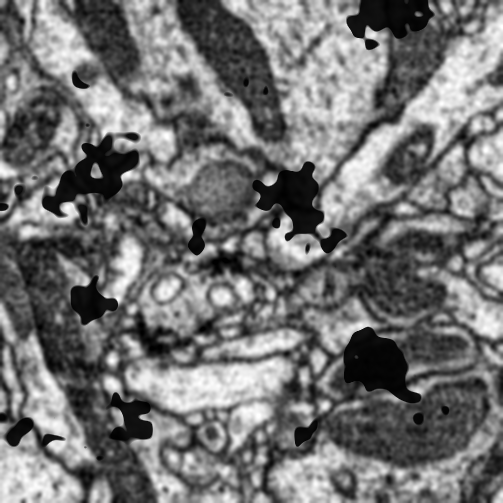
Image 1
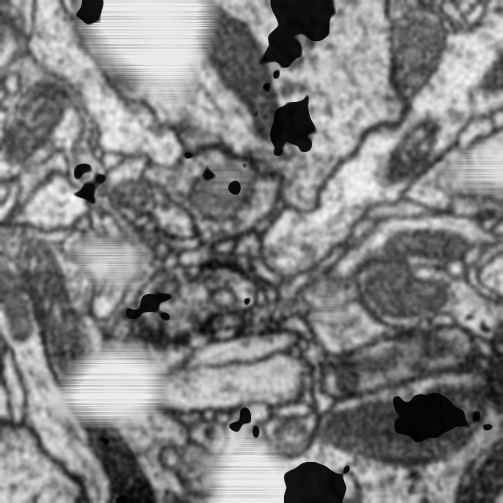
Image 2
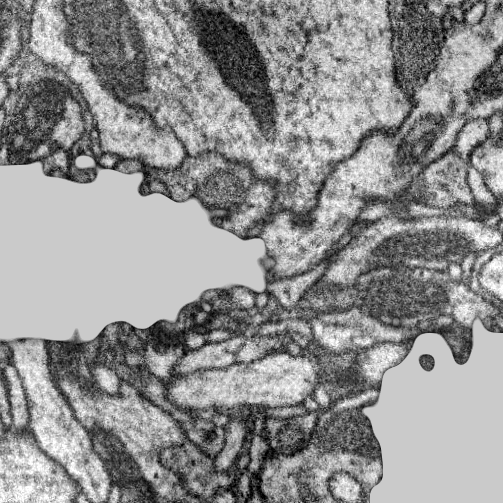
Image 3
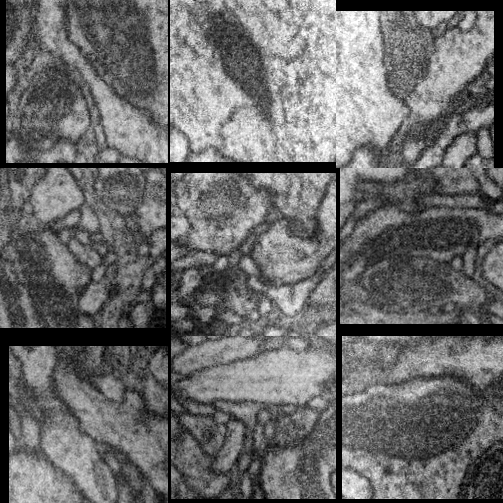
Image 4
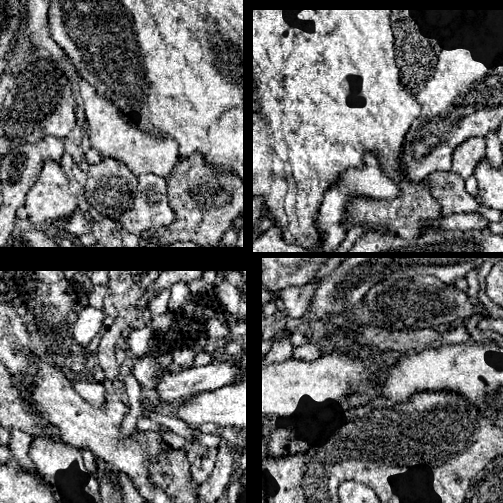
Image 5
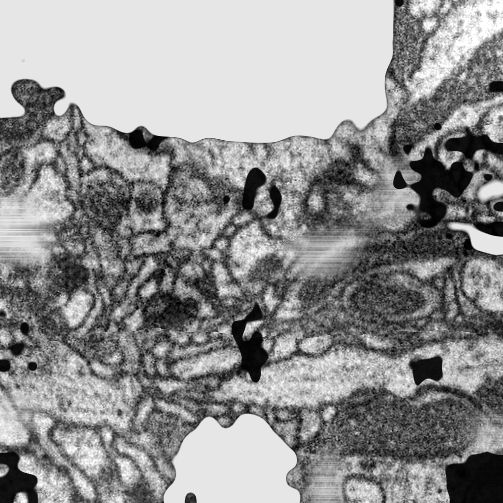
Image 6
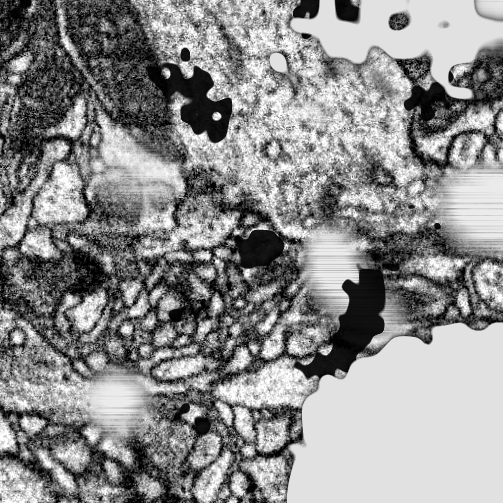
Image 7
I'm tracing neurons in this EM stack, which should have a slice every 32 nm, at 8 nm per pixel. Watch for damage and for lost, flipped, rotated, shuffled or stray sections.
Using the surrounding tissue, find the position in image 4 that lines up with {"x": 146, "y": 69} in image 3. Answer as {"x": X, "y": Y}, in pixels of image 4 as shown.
{"x": 151, "y": 64}

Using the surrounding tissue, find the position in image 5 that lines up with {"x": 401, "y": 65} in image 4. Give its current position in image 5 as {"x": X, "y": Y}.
{"x": 411, "y": 65}

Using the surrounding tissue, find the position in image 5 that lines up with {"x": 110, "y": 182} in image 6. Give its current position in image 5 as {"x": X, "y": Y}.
{"x": 115, "y": 176}

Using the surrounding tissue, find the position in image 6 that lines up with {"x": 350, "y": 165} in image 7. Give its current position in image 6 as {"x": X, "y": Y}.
{"x": 336, "y": 166}

